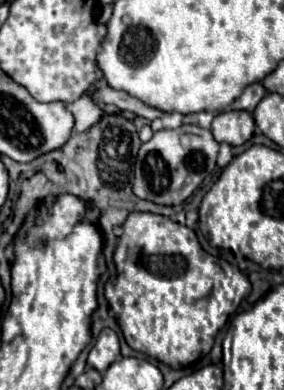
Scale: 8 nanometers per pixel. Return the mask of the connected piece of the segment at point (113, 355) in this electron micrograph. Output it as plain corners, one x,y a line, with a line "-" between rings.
104,328
96,340
96,344
92,346
86,364
90,368
96,368
100,374
104,374
108,370
108,366
112,362
116,362
116,358
120,358
120,342
114,330

